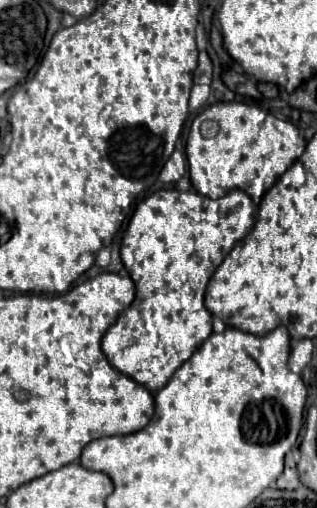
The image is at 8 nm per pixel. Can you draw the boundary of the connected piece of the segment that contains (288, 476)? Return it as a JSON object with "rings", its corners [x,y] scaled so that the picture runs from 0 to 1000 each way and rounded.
{"rings":[[[912,892],[912,896],[899,900],[899,927],[893,927],[893,935],[874,943],[874,959],[918,967],[918,963],[937,963],[943,955],[950,955],[950,951],[943,951],[943,935],[937,935],[937,923],[931,923],[931,904],[924,904],[924,896]]]}

